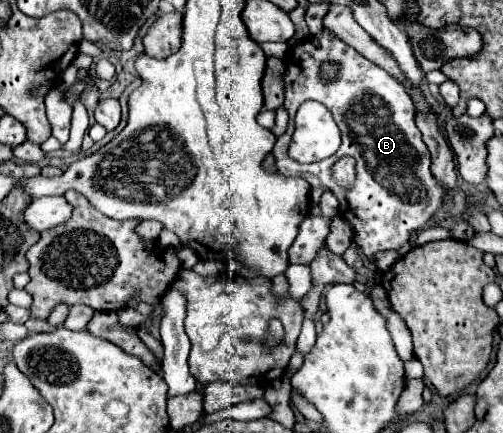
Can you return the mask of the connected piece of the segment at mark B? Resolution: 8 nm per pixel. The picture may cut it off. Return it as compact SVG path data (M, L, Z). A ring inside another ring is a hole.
M323 29L317 37L309 37L303 43L297 43L291 47L289 57L287 57L287 71L285 71L285 103L283 107L289 113L289 127L287 131L277 137L277 143L273 147L275 155L275 165L281 175L285 177L303 177L303 175L315 175L321 181L321 187L311 189L311 199L321 197L323 191L331 191L339 199L339 215L351 225L353 229L353 243L359 245L359 249L369 257L371 263L375 263L373 255L377 251L387 251L387 249L399 249L405 245L411 237L413 231L419 231L425 227L425 223L433 217L433 213L447 201L445 189L441 189L439 181L431 173L431 157L427 151L427 145L421 139L421 131L415 125L415 105L403 85L399 85L397 79L393 79L387 71L381 67L373 65L369 59L365 59L361 53L357 53L353 47L345 45L339 37L329 33L329 29ZM343 53L349 53L349 61L343 57ZM323 61L337 61L339 65L339 77L333 83L321 83L319 73L321 73L321 63ZM307 99L321 101L331 113L333 119L337 121L341 129L341 149L335 155L323 160L310 164L300 164L293 161L287 155L287 147L293 135L293 117L299 105ZM343 155L351 155L357 161L357 181L351 189L341 189L333 179L331 179L331 167Z

